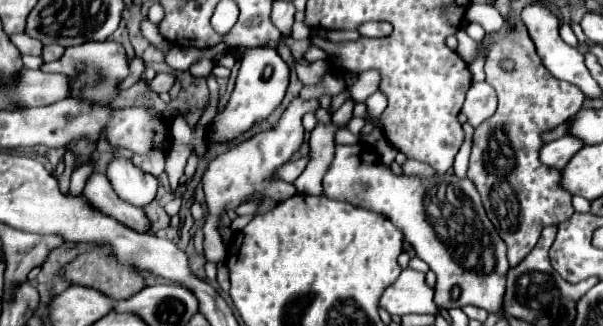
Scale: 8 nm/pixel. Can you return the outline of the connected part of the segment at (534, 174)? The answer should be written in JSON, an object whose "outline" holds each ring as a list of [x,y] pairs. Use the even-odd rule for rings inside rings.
{"outline":[[[515,17],[513,33],[503,29],[493,37],[497,43],[489,51],[485,63],[485,81],[497,91],[499,107],[493,117],[475,129],[467,177],[475,183],[487,217],[507,243],[509,265],[515,267],[535,247],[543,227],[559,225],[575,213],[571,195],[561,189],[561,171],[543,165],[539,151],[543,147],[541,135],[579,113],[585,97],[581,89],[565,81],[557,81],[543,67],[519,17]],[[505,57],[515,61],[513,73],[501,71],[499,63]]]}

